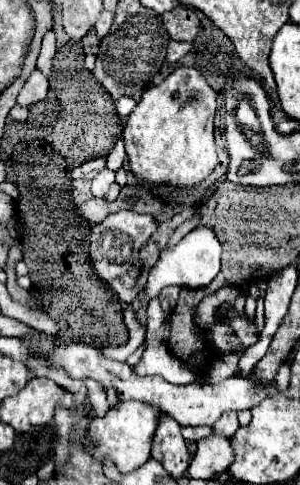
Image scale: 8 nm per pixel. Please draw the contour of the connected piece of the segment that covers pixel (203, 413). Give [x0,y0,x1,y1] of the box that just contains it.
[53,345,277,427]

